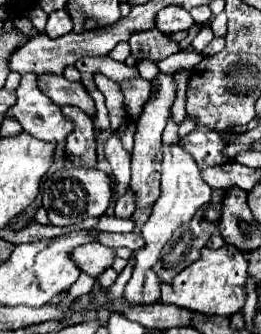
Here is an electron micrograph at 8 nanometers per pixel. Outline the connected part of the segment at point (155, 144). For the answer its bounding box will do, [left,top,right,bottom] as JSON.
[131,74,177,208]

